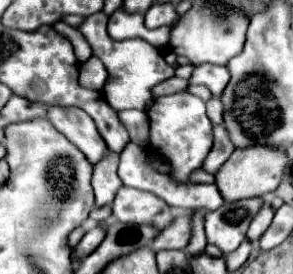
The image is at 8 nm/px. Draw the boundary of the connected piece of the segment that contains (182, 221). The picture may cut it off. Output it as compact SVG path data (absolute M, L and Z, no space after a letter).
M190 213L180 215L174 219L174 225L166 227L166 231L162 231L154 243L152 249L154 251L162 251L162 249L184 249L190 241Z

